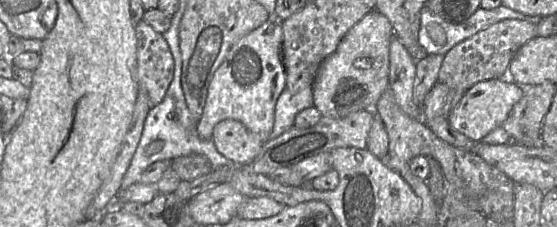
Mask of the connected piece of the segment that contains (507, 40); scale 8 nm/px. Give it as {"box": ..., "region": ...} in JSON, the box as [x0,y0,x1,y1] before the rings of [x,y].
{"box":[438,19,536,91],"region":[[[516,19],[502,20],[487,27],[455,45],[444,55],[438,83],[467,91],[479,82],[505,77],[516,52],[536,37],[536,31],[536,24]]]}

